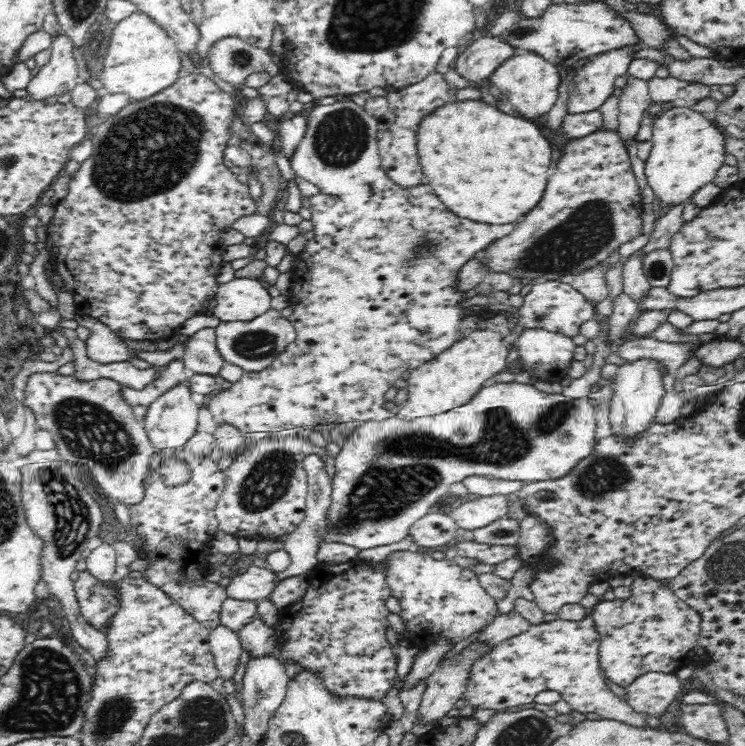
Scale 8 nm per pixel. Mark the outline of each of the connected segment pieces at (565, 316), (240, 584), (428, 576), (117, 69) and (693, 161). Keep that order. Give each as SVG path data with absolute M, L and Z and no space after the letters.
M559 280L542 281L534 284L529 294L524 296L522 306L519 306L515 319L523 324L523 328L542 328L548 332L556 332L568 337L579 334L580 326L588 320L598 318L595 304L582 293L577 292L570 284Z
M250 564L246 572L234 576L225 589L230 598L258 602L269 597L279 581L280 578L269 567L261 568Z
M410 549L395 551L382 561L386 567L386 581L392 596L398 599L407 634L402 640L416 644L422 650L440 638L456 644L474 633L484 630L498 616L497 600L486 592L479 576L469 568L462 568L452 560L436 560L429 552Z
M140 9L117 22L112 30L101 72L102 92L128 94L130 102L138 102L162 92L180 76L181 54L175 40Z
M686 105L673 107L656 116L653 120L652 132L652 152L645 162L645 172L648 186L654 191L655 198L660 200L663 211L665 211L670 207L689 202L694 192L714 181L717 171L724 165L725 138L727 136L721 133L721 129L714 122L708 121L704 114L696 112L692 106Z

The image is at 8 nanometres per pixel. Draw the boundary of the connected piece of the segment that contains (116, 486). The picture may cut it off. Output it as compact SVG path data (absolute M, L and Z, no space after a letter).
M37 372L28 378L23 392L18 394L18 403L32 409L37 428L47 430L54 441L61 460L77 466L86 466L92 474L92 480L103 490L103 494L113 502L128 507L142 502L144 480L148 478L150 458L157 451L147 437L142 421L138 422L130 406L121 395L121 384L109 378L96 380L76 380L71 375L59 375L55 372Z

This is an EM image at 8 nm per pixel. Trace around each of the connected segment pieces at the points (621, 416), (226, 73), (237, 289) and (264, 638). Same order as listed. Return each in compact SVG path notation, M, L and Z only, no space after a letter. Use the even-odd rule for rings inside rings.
M642 358L619 366L614 382L611 383L613 395L608 416L611 434L623 438L636 438L653 424L660 401L665 395L662 385L664 375L660 371L662 367L666 367L663 362L651 358Z
M235 36L217 40L207 52L207 58L218 78L232 85L244 84L248 76L257 72L268 72L272 76L280 72L269 52Z
M239 277L222 284L215 294L213 315L222 322L247 321L270 310L270 294L254 277Z
M259 617L254 618L253 622L243 626L238 633L242 649L249 651L248 654L252 659L274 656L278 658L277 637L273 628L264 624Z

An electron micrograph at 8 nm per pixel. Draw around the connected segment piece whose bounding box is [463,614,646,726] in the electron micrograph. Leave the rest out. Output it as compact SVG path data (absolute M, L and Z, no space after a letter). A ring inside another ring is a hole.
M586 614L579 622L559 619L531 625L527 632L508 638L471 665L463 698L475 710L493 708L501 712L532 703L544 690L554 690L573 710L582 714L617 720L630 726L646 726L646 715L634 711L606 686L599 665L599 644L591 614Z

